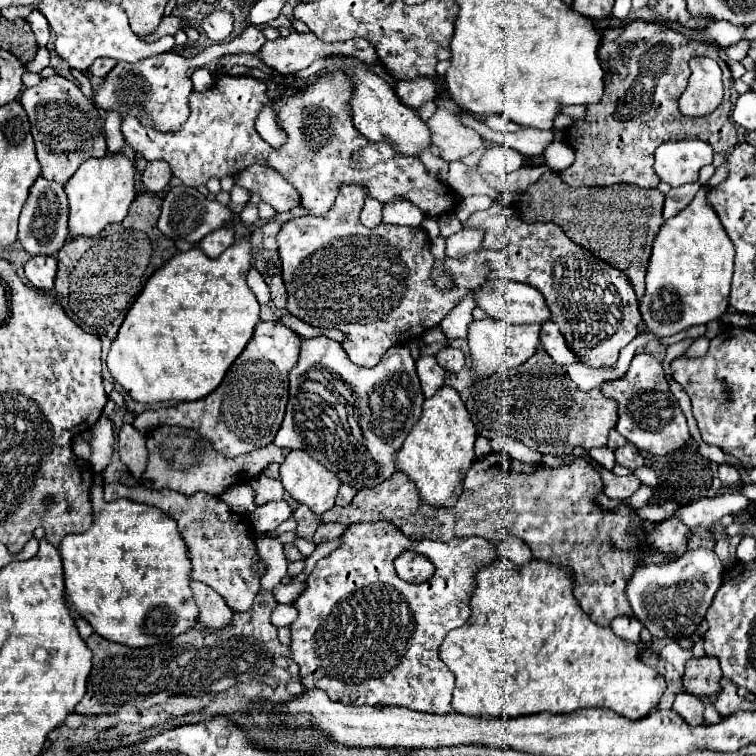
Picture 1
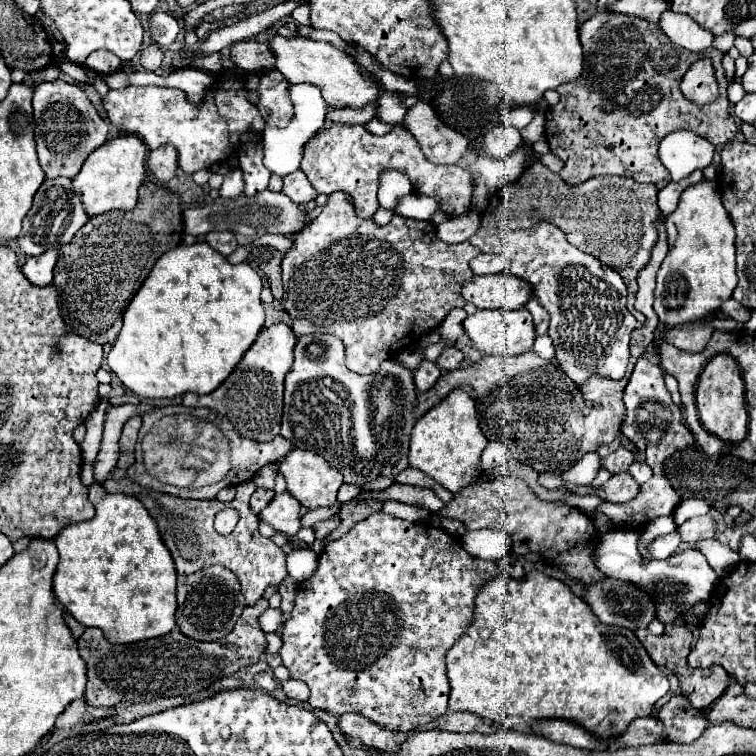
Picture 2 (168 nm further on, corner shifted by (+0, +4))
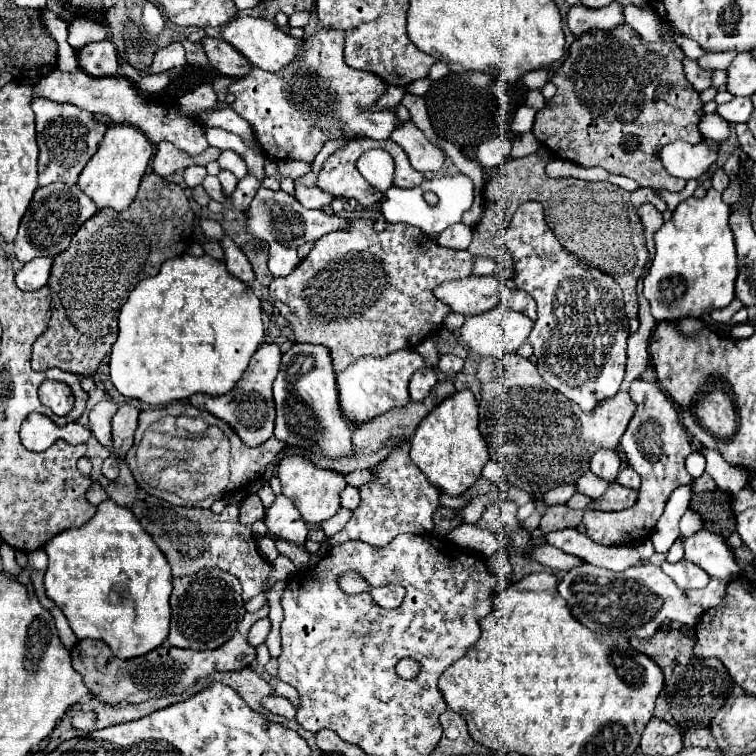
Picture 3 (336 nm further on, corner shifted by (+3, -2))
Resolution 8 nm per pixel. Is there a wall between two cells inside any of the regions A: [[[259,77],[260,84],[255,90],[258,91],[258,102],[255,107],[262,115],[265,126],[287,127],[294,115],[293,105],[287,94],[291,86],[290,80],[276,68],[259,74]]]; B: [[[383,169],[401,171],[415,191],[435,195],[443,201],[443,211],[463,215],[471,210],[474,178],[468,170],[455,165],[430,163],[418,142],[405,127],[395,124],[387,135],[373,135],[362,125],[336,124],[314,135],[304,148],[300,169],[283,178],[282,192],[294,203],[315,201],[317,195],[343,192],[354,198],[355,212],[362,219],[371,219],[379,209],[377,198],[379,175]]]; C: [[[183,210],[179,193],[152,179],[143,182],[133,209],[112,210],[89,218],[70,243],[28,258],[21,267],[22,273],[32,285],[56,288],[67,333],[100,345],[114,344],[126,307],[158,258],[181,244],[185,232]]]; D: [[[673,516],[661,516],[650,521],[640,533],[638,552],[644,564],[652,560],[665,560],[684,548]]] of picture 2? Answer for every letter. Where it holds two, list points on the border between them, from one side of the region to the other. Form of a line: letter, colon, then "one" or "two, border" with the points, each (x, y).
A: one
B: two, border (299, 169), (308, 181), (319, 193)
C: two, border (57, 250), (54, 267), (51, 284)
D: two, border (676, 530), (674, 529), (659, 535), (648, 546), (649, 552), (655, 559)

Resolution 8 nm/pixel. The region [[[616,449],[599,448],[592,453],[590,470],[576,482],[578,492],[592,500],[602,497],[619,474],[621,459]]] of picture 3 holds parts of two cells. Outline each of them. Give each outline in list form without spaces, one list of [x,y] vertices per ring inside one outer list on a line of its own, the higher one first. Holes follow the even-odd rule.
[[[599,448],[592,453],[590,470],[598,477],[602,477],[610,483],[615,482],[619,474],[621,459],[616,449]]]
[[[591,470],[585,472],[576,482],[578,492],[588,495],[592,500],[602,497],[609,485],[611,485],[610,481],[598,477]]]

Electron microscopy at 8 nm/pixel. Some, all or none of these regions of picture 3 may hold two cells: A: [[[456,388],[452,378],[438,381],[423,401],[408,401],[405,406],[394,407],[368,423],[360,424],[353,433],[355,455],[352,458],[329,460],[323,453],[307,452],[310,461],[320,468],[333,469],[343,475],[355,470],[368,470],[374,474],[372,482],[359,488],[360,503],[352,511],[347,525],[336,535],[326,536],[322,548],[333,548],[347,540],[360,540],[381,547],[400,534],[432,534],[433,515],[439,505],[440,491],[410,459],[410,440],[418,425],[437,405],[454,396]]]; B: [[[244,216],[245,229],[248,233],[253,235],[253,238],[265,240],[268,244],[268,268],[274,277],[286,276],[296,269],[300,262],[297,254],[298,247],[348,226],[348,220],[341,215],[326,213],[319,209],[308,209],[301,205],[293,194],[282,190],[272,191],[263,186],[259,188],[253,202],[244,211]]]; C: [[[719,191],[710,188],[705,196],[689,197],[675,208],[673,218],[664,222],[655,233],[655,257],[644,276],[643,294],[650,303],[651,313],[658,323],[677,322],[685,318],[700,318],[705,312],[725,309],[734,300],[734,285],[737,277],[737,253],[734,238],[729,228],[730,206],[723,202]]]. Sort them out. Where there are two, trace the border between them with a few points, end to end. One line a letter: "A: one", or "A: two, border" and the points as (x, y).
A: two, border (409, 440), (407, 439), (398, 445), (371, 471)
B: one
C: one

